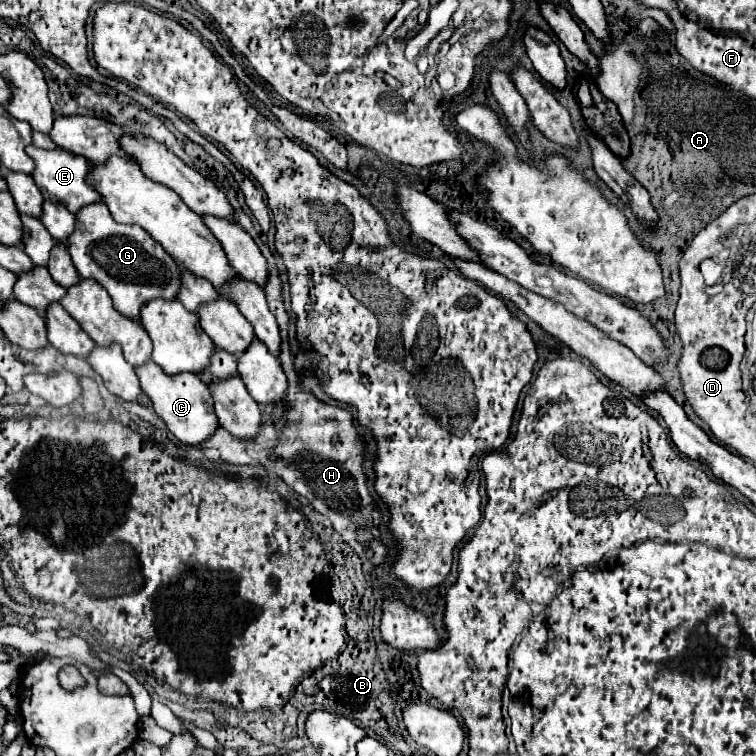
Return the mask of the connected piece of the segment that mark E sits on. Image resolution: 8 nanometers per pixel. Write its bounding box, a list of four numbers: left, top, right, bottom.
[26,145,100,213]

